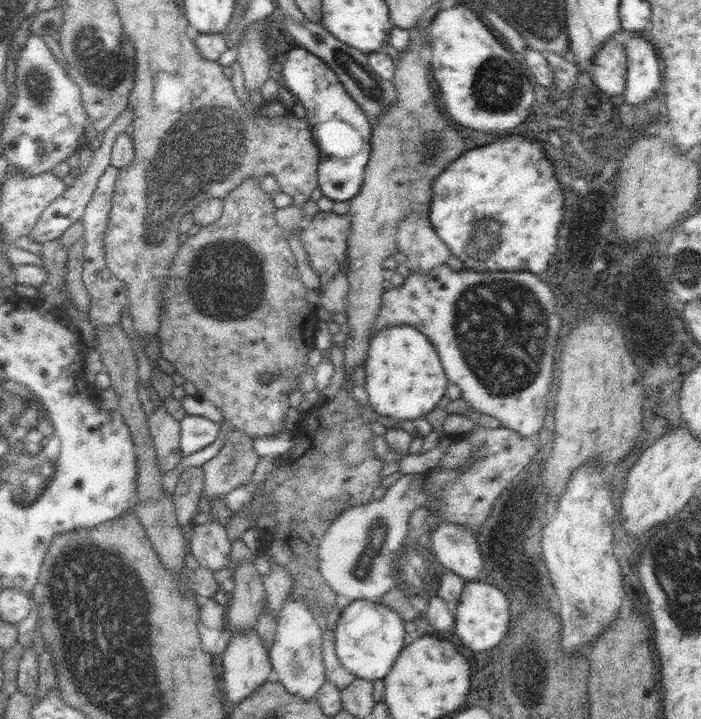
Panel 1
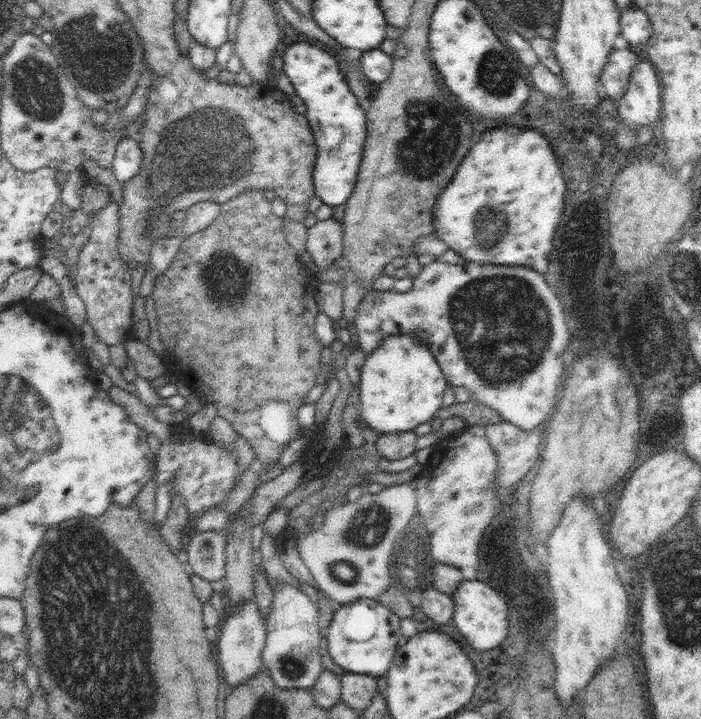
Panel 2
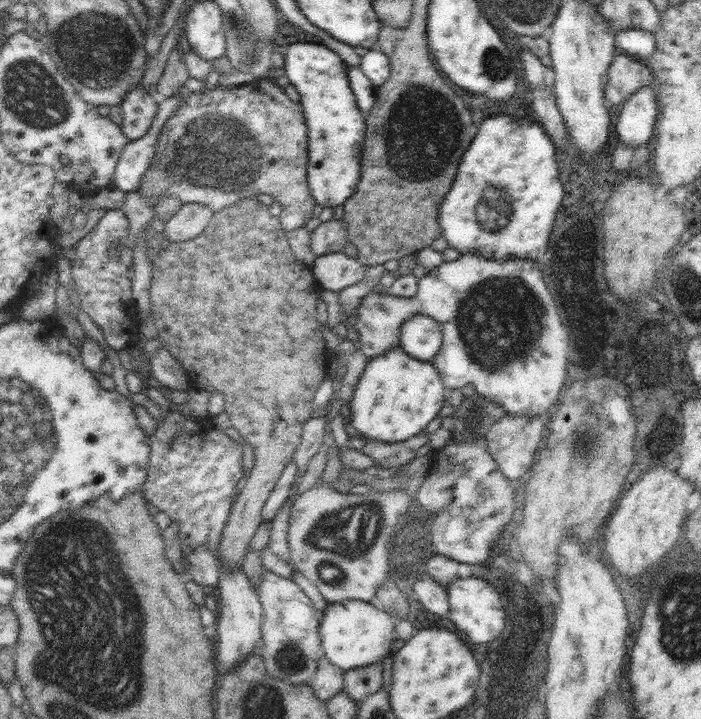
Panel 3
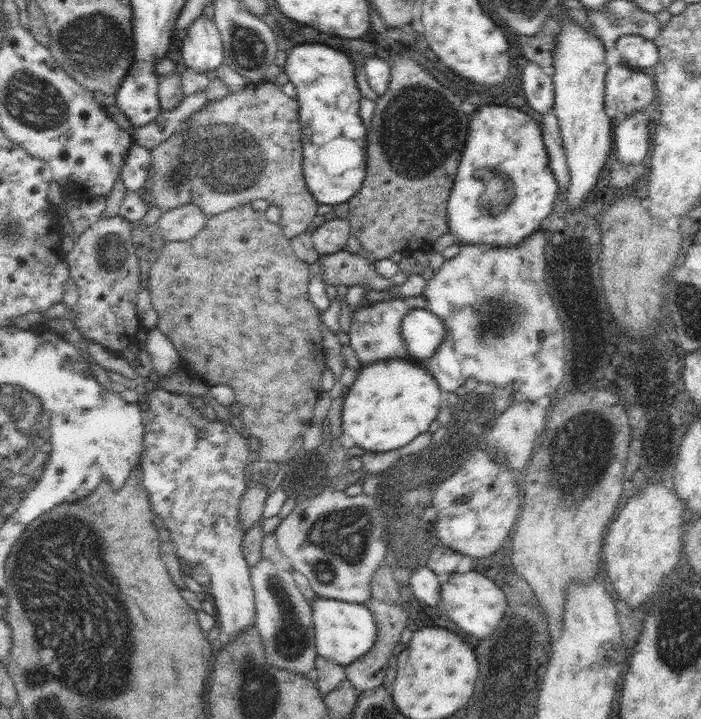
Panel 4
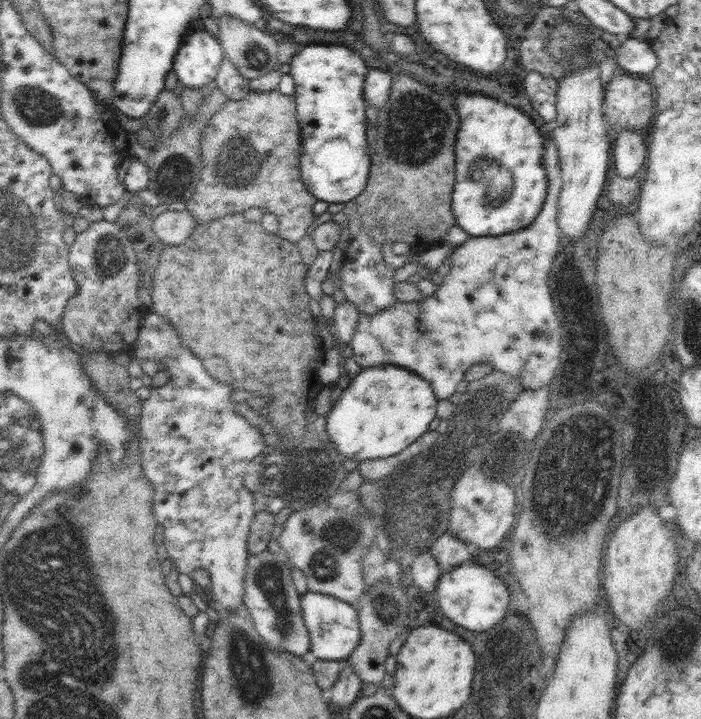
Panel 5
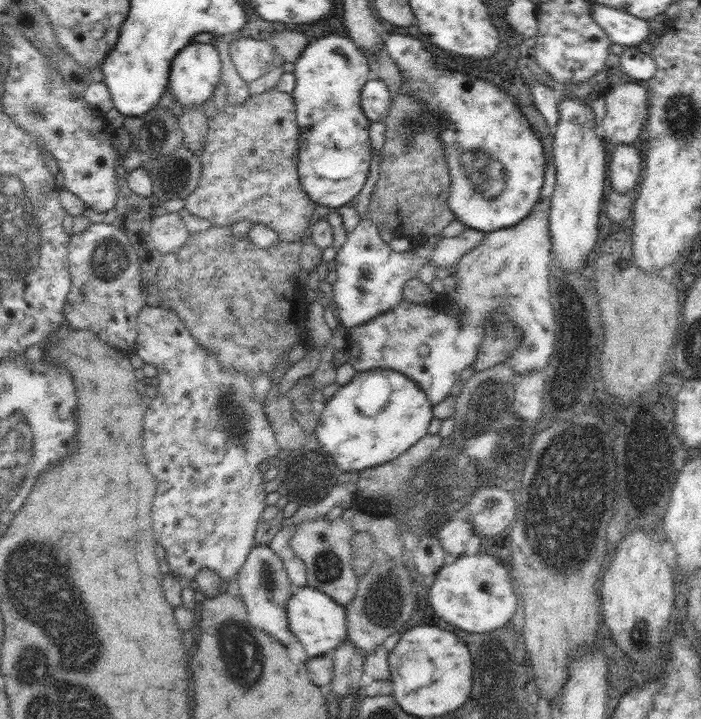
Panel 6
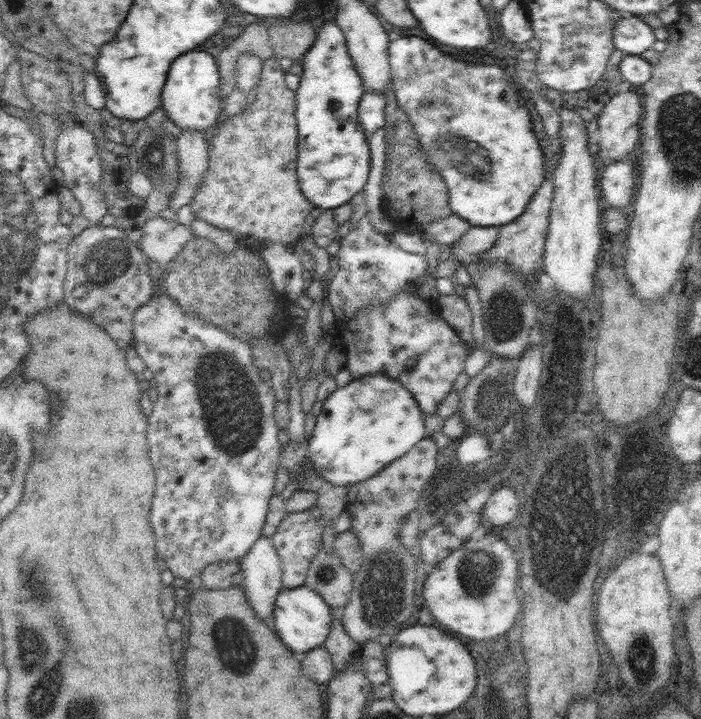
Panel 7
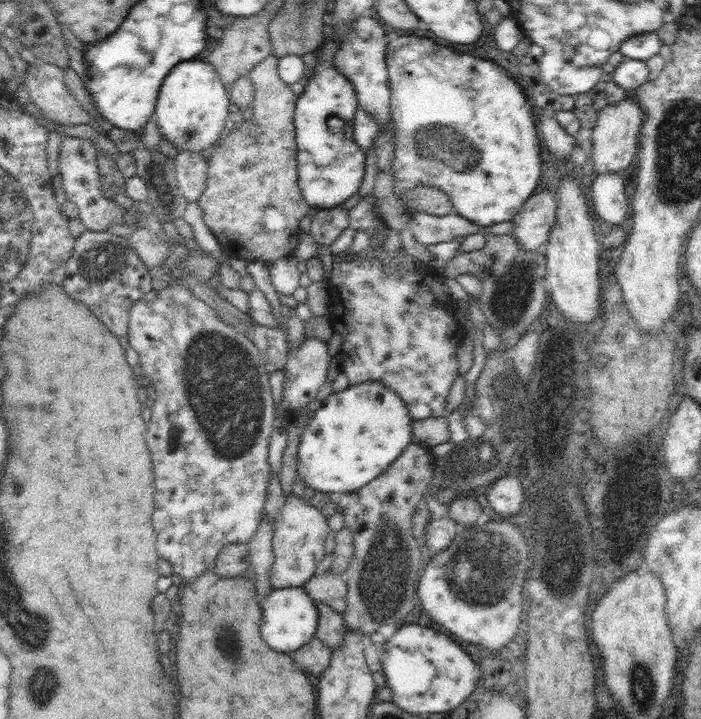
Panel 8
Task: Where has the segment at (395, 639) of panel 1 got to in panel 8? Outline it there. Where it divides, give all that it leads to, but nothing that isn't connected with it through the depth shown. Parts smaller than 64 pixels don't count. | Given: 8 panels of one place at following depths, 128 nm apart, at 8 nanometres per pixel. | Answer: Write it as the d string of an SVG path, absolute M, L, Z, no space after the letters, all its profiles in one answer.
M304 587L273 589L272 593L262 601L261 607L262 636L274 650L293 654L314 638L318 628L318 607Z

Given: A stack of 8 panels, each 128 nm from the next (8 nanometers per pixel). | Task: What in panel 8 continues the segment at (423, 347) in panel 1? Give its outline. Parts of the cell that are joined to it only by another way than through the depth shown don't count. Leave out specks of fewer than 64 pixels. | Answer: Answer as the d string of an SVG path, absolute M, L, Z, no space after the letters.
M379 380L349 385L347 389L334 391L321 401L300 438L296 462L297 478L316 491L334 496L358 490L372 482L406 450L406 446L412 442L412 422L406 401Z

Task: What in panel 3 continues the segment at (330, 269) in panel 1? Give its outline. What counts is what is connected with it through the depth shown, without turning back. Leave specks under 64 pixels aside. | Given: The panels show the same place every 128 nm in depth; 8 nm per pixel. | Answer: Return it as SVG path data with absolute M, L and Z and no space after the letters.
M330 219L310 232L310 248L318 256L338 252L348 241L348 228L341 219Z

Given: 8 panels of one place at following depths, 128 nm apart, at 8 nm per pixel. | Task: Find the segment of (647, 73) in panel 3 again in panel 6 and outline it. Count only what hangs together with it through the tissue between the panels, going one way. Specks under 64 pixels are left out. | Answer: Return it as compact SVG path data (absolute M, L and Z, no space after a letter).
M627 78L620 83L614 81L614 86L605 94L605 98L606 115L601 126L605 130L606 145L611 148L616 143L639 143L638 136L642 132L642 126L646 124L649 108L649 92L645 83Z

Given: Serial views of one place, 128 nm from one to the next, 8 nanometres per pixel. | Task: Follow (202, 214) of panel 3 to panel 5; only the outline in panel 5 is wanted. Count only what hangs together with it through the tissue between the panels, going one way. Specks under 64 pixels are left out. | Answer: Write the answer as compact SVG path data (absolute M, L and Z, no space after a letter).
M188 209L182 211L164 211L152 219L154 232L158 238L169 245L182 244L194 227L198 225L196 219Z

